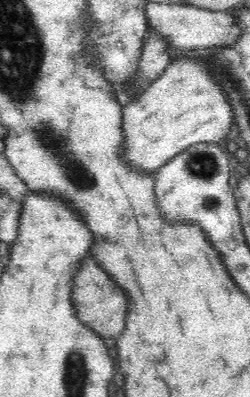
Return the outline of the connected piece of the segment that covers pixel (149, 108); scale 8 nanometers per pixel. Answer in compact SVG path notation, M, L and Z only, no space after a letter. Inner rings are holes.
M210 49L200 56L174 60L148 88L122 106L122 159L136 171L156 172L183 150L200 142L217 143L227 139L234 124L234 109L212 75Z

